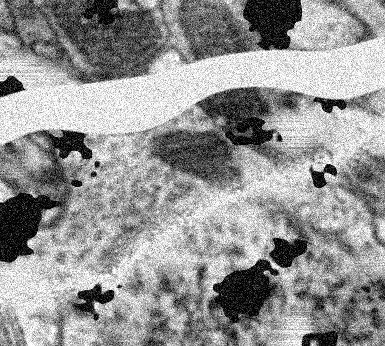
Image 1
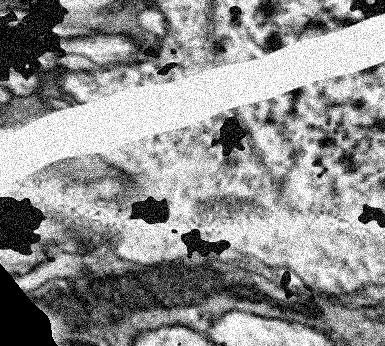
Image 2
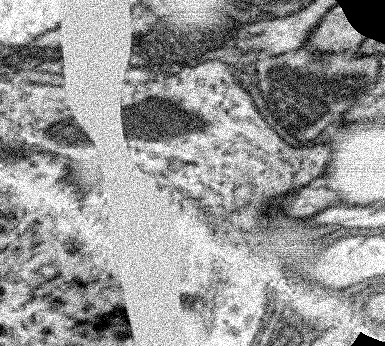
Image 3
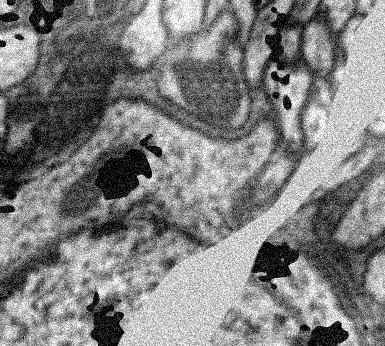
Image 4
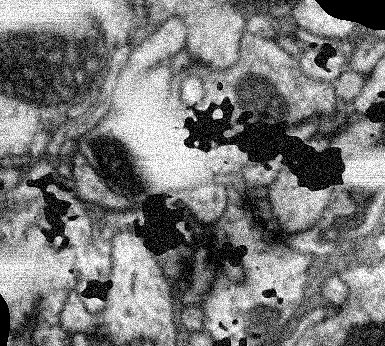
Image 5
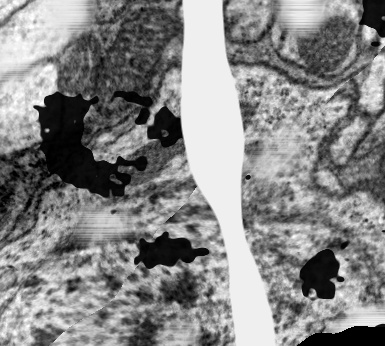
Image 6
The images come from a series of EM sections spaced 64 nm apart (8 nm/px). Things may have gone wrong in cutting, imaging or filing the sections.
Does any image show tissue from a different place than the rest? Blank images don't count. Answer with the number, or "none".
5

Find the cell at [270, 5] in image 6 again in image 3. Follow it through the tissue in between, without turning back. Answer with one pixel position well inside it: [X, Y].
[283, 35]

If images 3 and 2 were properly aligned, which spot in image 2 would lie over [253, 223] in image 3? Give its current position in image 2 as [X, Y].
[186, 42]

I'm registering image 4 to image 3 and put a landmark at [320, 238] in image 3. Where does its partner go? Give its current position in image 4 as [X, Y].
[334, 198]

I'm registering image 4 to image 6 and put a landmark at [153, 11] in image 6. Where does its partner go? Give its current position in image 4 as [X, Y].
[95, 52]

